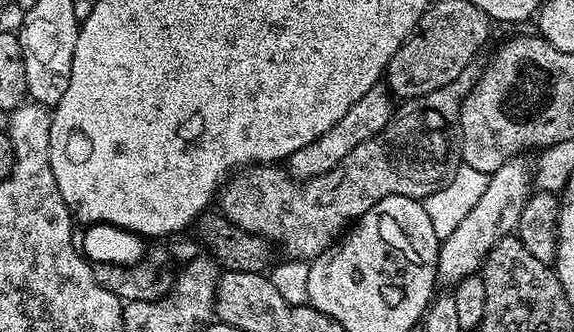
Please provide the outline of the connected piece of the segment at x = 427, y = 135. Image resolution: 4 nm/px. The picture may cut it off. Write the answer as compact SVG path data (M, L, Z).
M475 64L468 65L466 71L462 71L462 75L454 84L442 87L438 91L430 91L430 95L407 98L401 104L404 106L401 109L399 106L393 112L390 123L386 123L386 127L382 127L382 131L378 131L374 139L366 139L366 143L358 143L358 147L354 147L354 151L350 151L350 155L346 155L346 159L342 159L338 167L322 175L296 180L275 164L248 167L237 172L218 194L219 212L227 221L233 221L246 232L267 237L279 252L280 249L284 252L281 254L285 258L311 262L312 258L317 257L319 253L327 253L337 238L349 226L359 221L362 215L366 215L366 211L370 211L374 203L390 195L406 195L423 199L434 195L434 191L442 191L442 187L446 187L446 183L454 179L458 167L462 164L460 105L476 85L478 76L476 68Z

